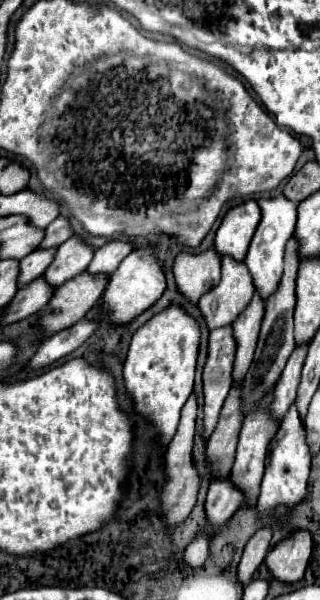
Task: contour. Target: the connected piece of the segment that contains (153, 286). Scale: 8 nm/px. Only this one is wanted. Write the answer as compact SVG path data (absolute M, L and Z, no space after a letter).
M151 245L139 247L133 253L129 253L121 261L117 271L109 277L109 285L103 295L101 311L113 323L127 323L127 321L135 319L139 313L143 313L147 307L151 307L161 297L163 291L165 291L165 273L159 265L155 247L151 247Z

